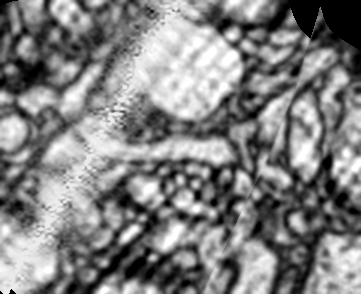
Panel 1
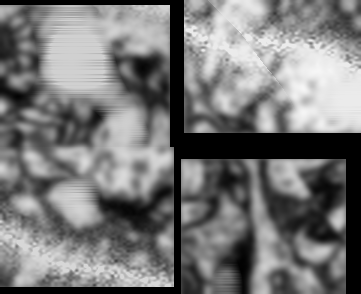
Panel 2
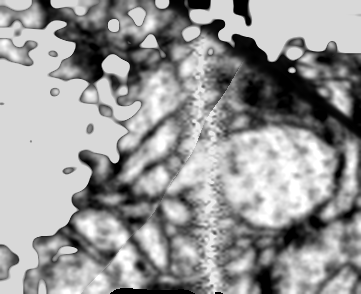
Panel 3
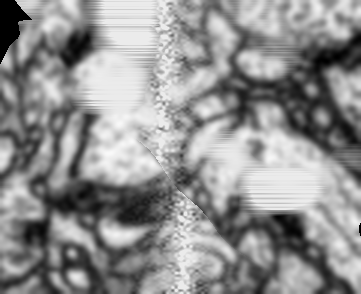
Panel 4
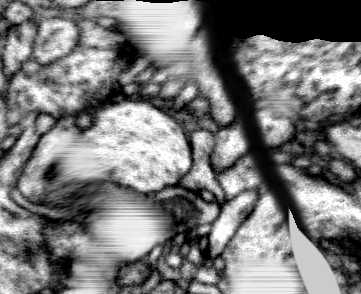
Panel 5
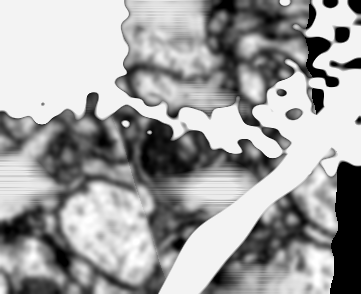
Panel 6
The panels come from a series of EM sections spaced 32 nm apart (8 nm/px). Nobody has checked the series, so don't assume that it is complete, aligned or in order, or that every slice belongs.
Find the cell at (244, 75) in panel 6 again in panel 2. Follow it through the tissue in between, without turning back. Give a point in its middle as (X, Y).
(34, 136)

